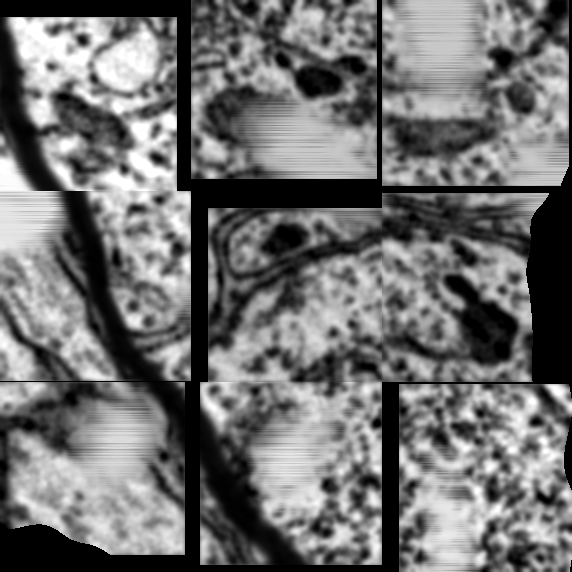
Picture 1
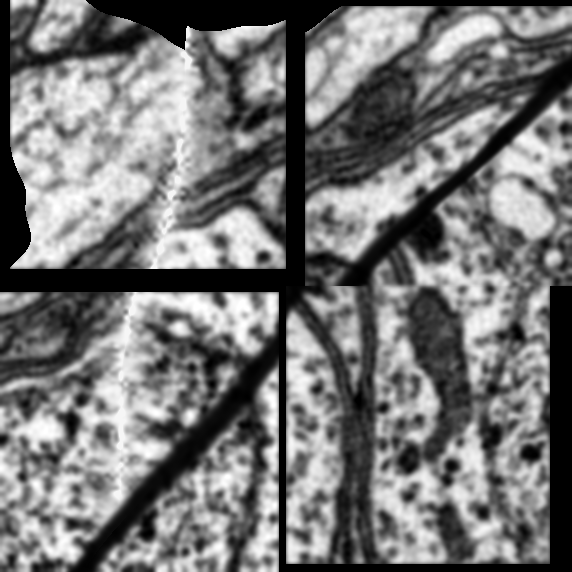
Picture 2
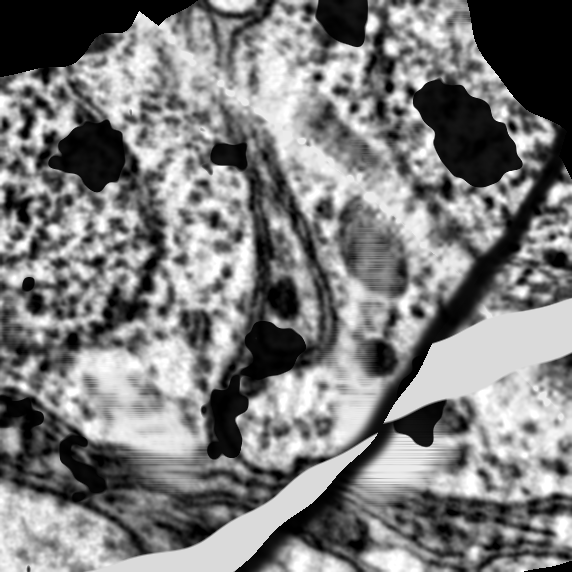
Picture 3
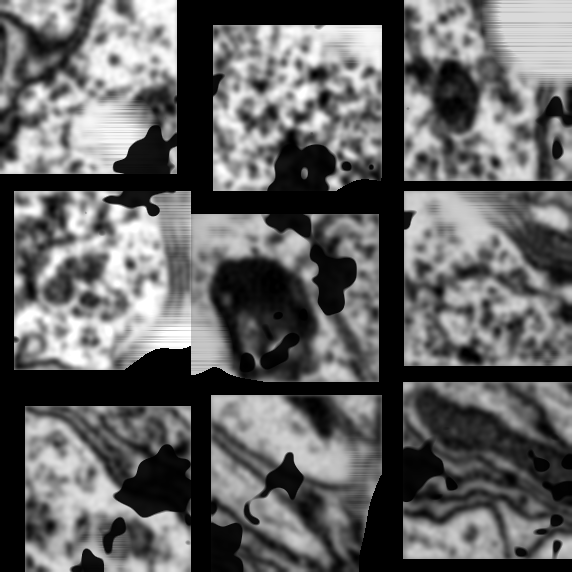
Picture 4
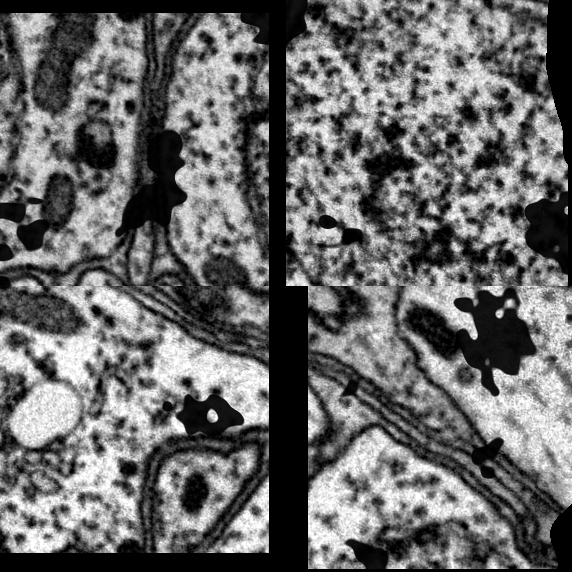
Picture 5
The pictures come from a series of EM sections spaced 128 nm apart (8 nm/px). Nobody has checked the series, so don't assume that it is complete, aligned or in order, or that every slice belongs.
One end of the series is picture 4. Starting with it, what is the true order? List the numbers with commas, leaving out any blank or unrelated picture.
4, 1, 3, 2, 5

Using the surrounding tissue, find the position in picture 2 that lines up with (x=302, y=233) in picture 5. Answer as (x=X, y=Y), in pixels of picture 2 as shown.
(x=218, y=557)

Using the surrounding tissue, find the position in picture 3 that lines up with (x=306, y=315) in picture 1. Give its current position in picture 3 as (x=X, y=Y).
(x=200, y=267)

